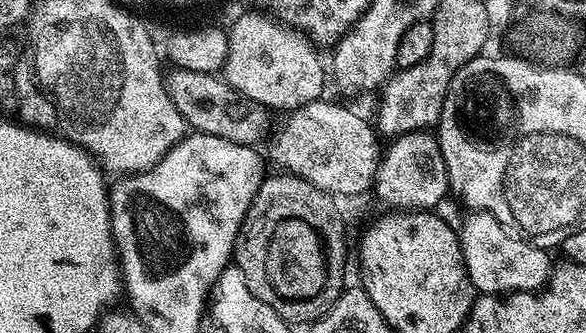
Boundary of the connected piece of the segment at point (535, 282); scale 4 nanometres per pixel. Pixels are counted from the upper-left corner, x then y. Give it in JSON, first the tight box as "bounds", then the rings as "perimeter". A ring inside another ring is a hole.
{"bounds":[460,211,551,296],"perimeter":[[[470,211],[460,230],[462,256],[475,292],[505,296],[515,291],[541,291],[550,282],[551,252],[537,242],[527,241],[511,233],[494,215],[486,211]]]}

